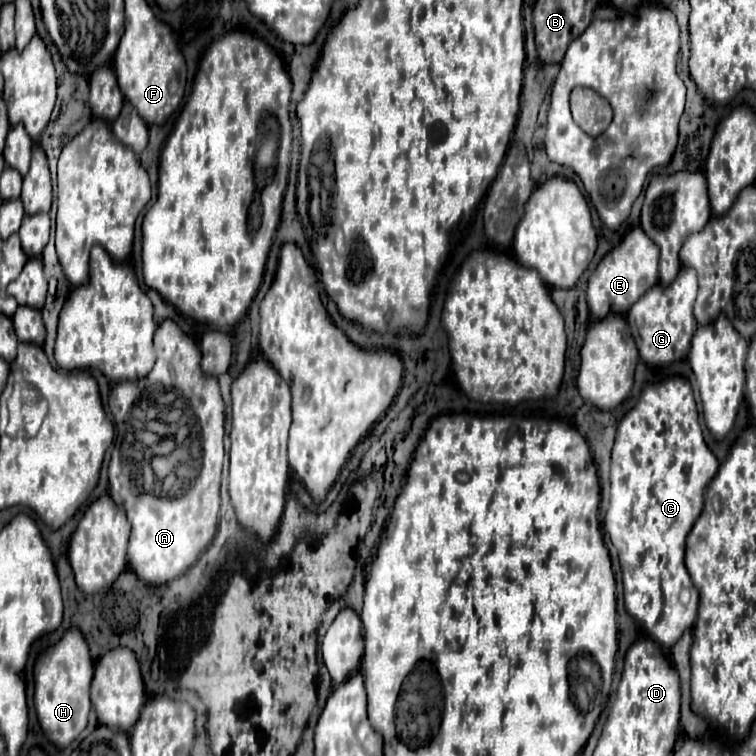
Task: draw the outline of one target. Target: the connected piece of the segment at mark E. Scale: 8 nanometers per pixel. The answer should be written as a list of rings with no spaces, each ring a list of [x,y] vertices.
[[[635,226],[619,246],[615,246],[595,268],[595,272],[589,278],[587,286],[587,302],[591,310],[591,318],[605,318],[609,310],[617,314],[627,314],[627,310],[651,288],[659,282],[657,274],[657,260],[659,260],[659,248],[647,234],[641,230],[641,226]]]

